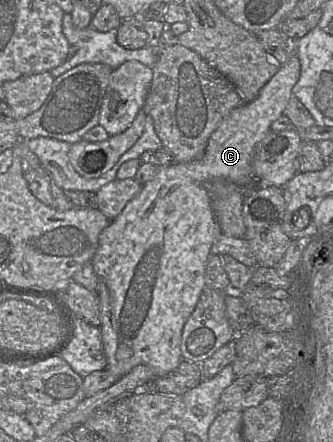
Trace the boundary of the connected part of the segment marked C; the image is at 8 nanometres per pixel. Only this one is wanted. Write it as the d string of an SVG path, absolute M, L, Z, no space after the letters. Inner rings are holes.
M296 52L280 65L256 99L234 108L221 121L211 134L200 160L158 167L155 177L142 185L140 193L100 233L97 250L90 262L98 280L100 330L107 358L106 369L112 374L123 377L137 365L144 364L156 372L156 377L163 377L179 366L182 361L180 344L183 327L205 287L207 260L222 234L203 183L209 179L223 179L242 188L248 180L256 183L252 168L255 148L271 130L271 124L283 115L299 77L300 62Z

